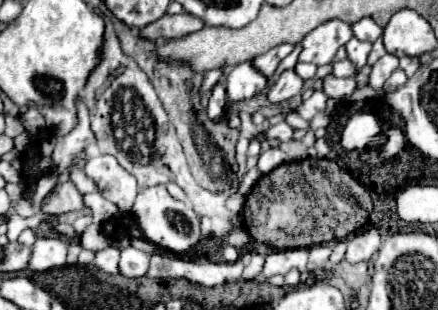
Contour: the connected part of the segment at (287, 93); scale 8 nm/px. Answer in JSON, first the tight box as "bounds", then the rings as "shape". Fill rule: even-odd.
{"bounds":[268,70,304,104],"shape":[[[286,70],[280,80],[274,84],[274,88],[268,94],[270,104],[282,104],[286,100],[290,100],[292,96],[302,92],[302,84],[304,80],[298,78],[298,74],[294,74],[294,70]]]}

